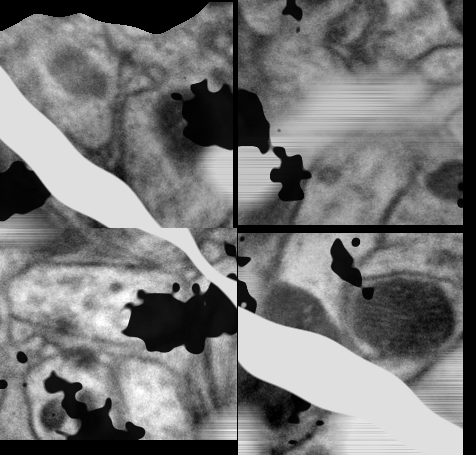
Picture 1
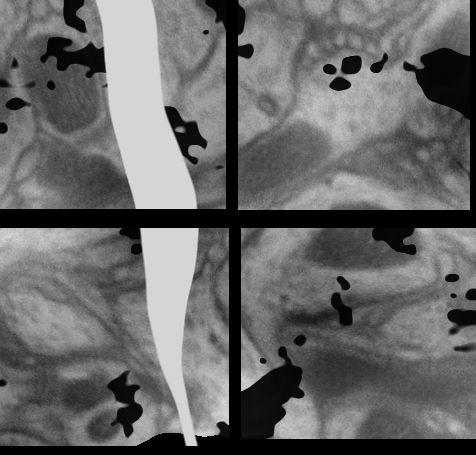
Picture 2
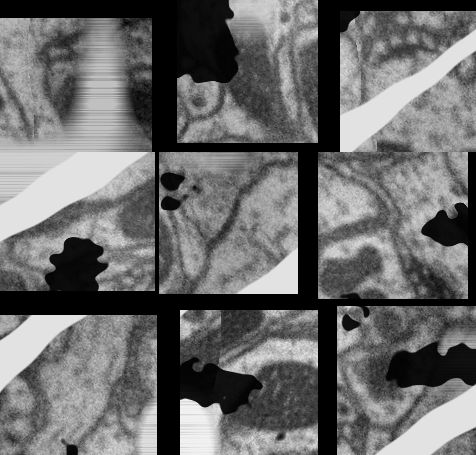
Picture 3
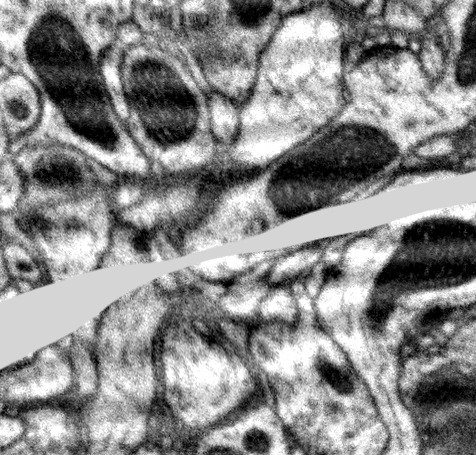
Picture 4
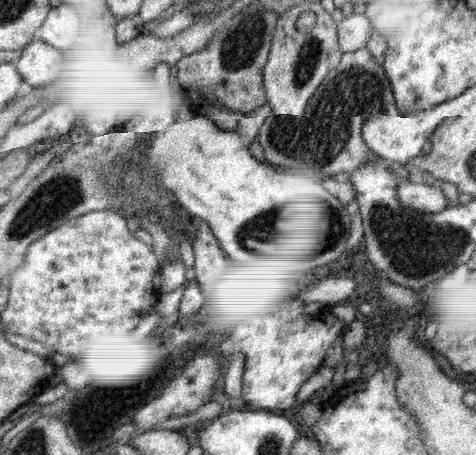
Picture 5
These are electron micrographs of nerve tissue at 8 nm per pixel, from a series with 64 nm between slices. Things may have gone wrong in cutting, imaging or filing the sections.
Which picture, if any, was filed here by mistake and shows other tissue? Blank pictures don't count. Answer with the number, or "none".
none

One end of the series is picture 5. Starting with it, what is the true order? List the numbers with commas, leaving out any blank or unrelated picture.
5, 1, 2, 3, 4

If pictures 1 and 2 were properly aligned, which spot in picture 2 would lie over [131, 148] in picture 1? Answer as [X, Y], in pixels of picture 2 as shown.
[365, 295]

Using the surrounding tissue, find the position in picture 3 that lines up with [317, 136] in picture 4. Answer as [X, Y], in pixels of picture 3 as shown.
[194, 337]

